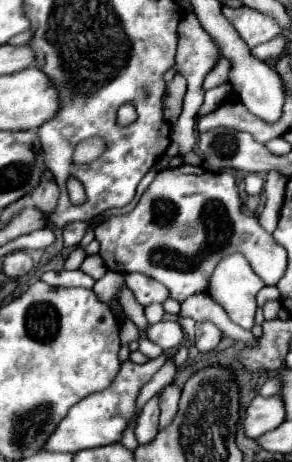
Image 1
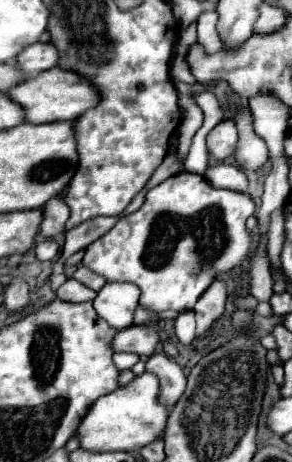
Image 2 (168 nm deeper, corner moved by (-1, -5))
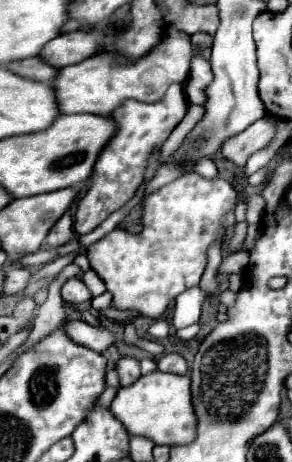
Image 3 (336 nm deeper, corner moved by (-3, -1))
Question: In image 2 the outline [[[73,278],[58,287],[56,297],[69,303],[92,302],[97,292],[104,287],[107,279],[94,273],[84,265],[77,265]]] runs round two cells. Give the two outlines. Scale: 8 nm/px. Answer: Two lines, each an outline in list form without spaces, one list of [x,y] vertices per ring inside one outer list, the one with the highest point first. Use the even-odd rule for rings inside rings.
[[[77,265],[75,271],[73,278],[96,292],[100,291],[107,282],[107,279],[102,277],[102,275],[98,275],[98,273],[95,274],[94,271],[91,271],[91,269],[88,269],[88,267],[84,265]]]
[[[69,278],[64,284],[58,287],[56,291],[56,297],[62,299],[62,301],[68,301],[69,303],[82,303],[86,301],[92,302],[95,299],[97,292],[90,287],[76,281],[74,278]]]

